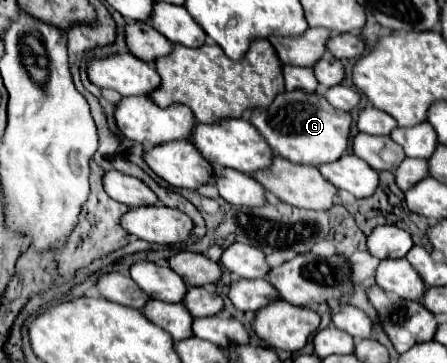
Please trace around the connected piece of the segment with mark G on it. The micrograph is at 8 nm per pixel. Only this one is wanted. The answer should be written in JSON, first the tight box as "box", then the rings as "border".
{"box":[250,90,350,164],"border":[[[300,90],[282,92],[274,98],[274,120],[270,118],[266,108],[250,110],[250,124],[256,126],[260,136],[268,142],[276,156],[282,156],[296,164],[326,164],[338,160],[346,148],[350,138],[350,114],[332,108],[318,92],[304,94]]]}

